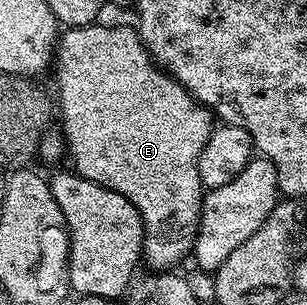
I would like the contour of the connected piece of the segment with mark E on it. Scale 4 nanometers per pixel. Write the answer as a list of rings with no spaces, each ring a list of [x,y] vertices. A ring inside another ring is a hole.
[[[93,25],[90,27],[69,27],[59,36],[54,56],[54,72],[56,71],[56,87],[60,90],[60,103],[58,99],[58,123],[64,126],[62,138],[66,144],[67,154],[72,155],[72,163],[75,174],[84,179],[94,181],[114,193],[122,193],[134,209],[138,209],[140,220],[144,222],[144,250],[142,259],[145,264],[149,263],[151,270],[156,273],[164,273],[175,263],[180,263],[184,258],[189,258],[190,252],[196,245],[196,230],[200,224],[200,207],[204,204],[205,189],[200,184],[198,177],[198,157],[202,149],[206,149],[206,141],[214,130],[214,116],[208,108],[196,102],[196,98],[182,86],[176,79],[173,79],[169,72],[164,71],[157,65],[151,53],[144,47],[139,34],[128,27],[100,27]]]

